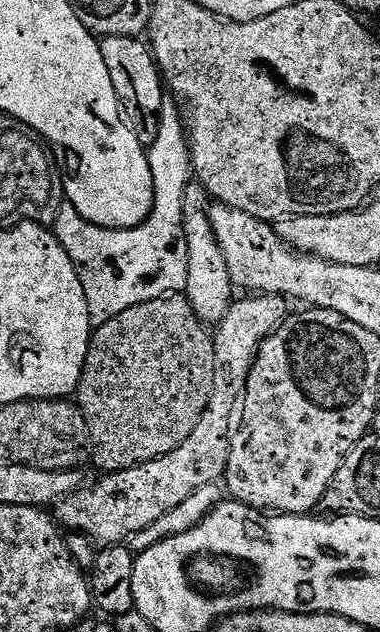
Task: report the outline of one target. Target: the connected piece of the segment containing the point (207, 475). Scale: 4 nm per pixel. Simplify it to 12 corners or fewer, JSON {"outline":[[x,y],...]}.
{"outline":[[236,299],[214,329],[213,394],[161,458],[54,505],[64,529],[119,546],[226,477],[247,375],[289,315]]}

